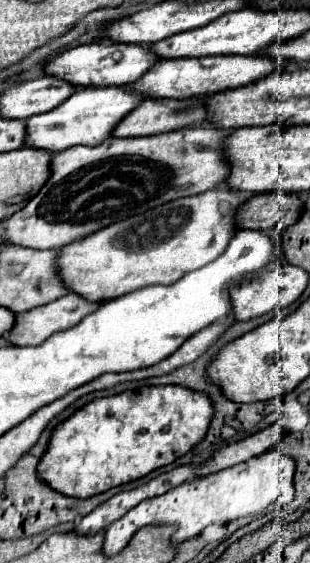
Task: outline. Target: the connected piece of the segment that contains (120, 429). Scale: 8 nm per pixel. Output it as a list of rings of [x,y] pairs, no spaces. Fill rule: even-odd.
[[[175,384],[143,386],[139,390],[125,390],[115,396],[97,398],[53,430],[49,448],[39,462],[39,478],[51,488],[59,488],[59,492],[75,498],[107,492],[109,488],[133,482],[161,466],[173,464],[177,458],[191,452],[207,436],[211,416],[215,416],[215,408],[205,392]]]

